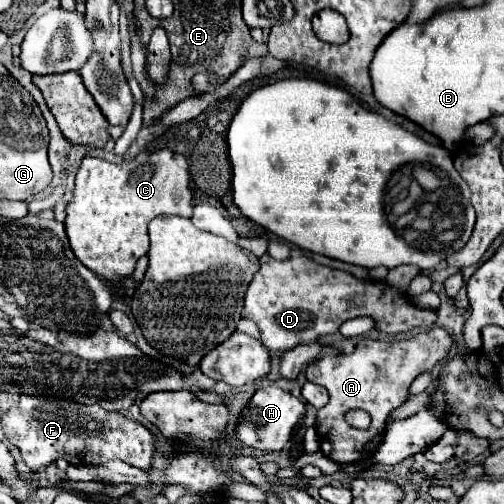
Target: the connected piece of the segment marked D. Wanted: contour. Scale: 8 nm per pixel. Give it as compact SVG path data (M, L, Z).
M292 249L284 261L276 261L266 253L260 257L260 271L246 291L242 317L256 321L262 333L262 345L270 351L288 351L296 345L318 341L324 335L336 333L344 321L360 315L372 317L374 327L390 335L406 333L414 327L430 327L438 319L434 309L414 305L406 293L384 283L358 279L346 271L318 265L304 257L300 249Z

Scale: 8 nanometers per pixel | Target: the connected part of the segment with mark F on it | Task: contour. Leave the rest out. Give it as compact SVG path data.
M22 395L20 403L2 419L4 433L12 441L32 471L64 457L70 465L102 465L120 459L132 467L150 471L154 457L154 435L138 421L122 413L104 411L100 405L80 405L68 399Z

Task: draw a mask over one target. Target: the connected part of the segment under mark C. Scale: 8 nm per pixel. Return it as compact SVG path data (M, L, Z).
M168 149L146 153L114 165L96 157L84 157L74 197L68 203L66 235L74 255L96 275L120 287L120 279L134 273L136 261L148 253L148 223L158 215L192 217L188 161Z

